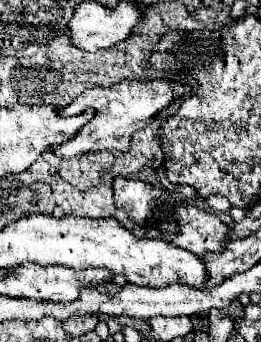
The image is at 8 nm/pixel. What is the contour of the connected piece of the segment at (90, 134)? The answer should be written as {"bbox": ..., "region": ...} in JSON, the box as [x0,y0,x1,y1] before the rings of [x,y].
{"bbox":[52,79,190,157],"region":[[[122,79],[112,87],[92,87],[86,89],[78,99],[74,99],[68,107],[62,109],[62,115],[78,115],[88,107],[96,109],[92,121],[88,121],[68,143],[54,145],[52,151],[58,157],[74,157],[86,151],[102,151],[102,149],[118,149],[128,151],[130,137],[148,125],[148,121],[166,109],[176,97],[188,95],[190,85],[178,81],[164,81],[164,79]]]}

